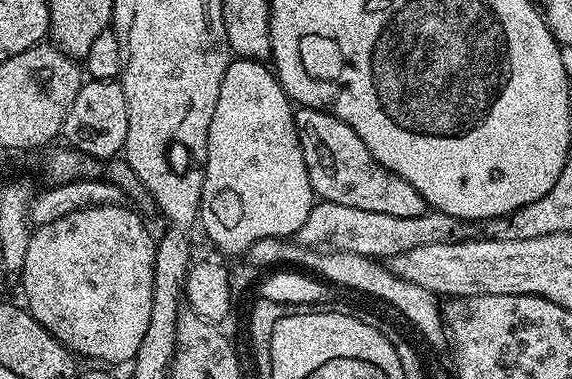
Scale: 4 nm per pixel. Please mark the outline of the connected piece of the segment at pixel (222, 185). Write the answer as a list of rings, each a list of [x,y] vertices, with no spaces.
[[[232,58],[229,69],[225,69],[225,81],[221,81],[221,93],[217,93],[217,109],[213,109],[213,121],[209,125],[207,163],[203,166],[201,211],[211,218],[202,220],[208,237],[221,250],[235,255],[238,251],[239,254],[245,253],[265,237],[281,239],[294,236],[301,225],[305,225],[316,199],[305,169],[301,141],[297,137],[292,100],[288,99],[274,70],[266,62]]]

